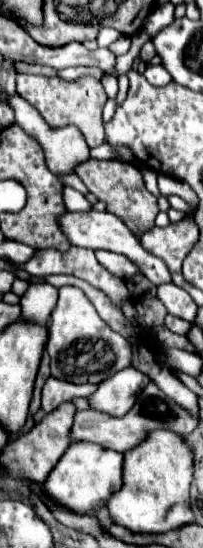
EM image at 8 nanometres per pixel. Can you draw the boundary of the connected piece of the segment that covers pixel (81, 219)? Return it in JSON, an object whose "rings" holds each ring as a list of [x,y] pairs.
{"rings":[[[88,210],[88,212],[64,212],[62,216],[58,216],[58,226],[64,232],[64,236],[70,240],[70,244],[74,246],[82,246],[82,248],[94,248],[94,250],[110,250],[110,252],[118,252],[128,256],[136,266],[140,266],[142,274],[152,282],[152,284],[166,284],[170,282],[170,272],[166,268],[166,264],[144,252],[140,240],[122,224],[122,220],[118,220],[116,216],[112,216],[110,212],[98,212],[98,210]]]}

